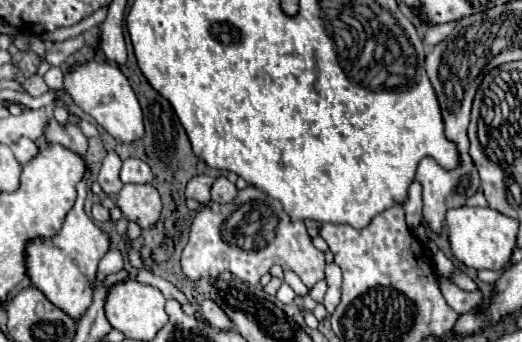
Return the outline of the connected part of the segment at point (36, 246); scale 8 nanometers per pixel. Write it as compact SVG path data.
M80 182L80 184L82 184L82 190L78 192L74 208L68 212L68 216L62 224L62 230L52 238L34 240L26 248L26 254L28 254L26 266L28 266L28 274L30 274L32 284L40 292L44 292L44 296L52 304L56 304L60 310L64 310L74 320L82 312L86 312L86 308L90 306L96 266L98 266L98 260L108 250L108 234L102 232L84 212L84 188L86 188L86 184L84 182Z

